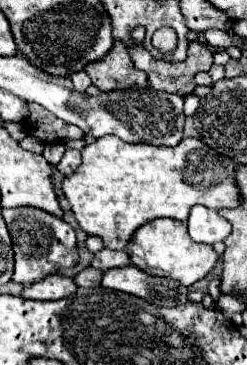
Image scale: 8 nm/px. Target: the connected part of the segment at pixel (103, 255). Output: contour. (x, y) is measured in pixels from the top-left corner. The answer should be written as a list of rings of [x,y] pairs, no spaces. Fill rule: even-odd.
[[[99,250],[91,262],[93,268],[97,270],[111,270],[111,268],[121,268],[121,266],[127,266],[129,264],[129,256],[125,254],[125,250]]]

